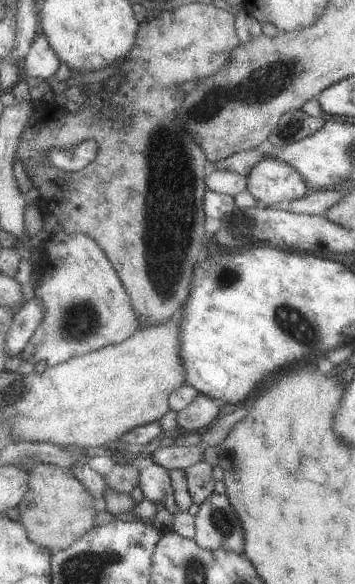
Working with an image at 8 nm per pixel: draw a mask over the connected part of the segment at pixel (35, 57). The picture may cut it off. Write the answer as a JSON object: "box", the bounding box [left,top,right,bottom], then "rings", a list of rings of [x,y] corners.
{"box":[22,32,60,81],"rings":[[[38,32],[28,54],[24,57],[22,73],[32,78],[40,78],[44,81],[50,79],[60,68],[60,60],[46,36]]]}

